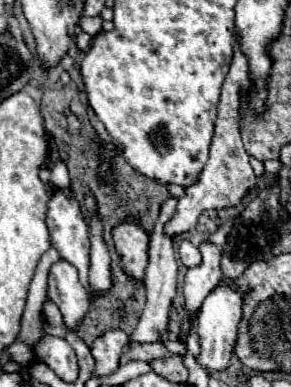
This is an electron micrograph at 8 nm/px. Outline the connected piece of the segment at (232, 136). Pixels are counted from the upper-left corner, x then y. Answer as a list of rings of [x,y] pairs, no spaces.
[[[236,33],[236,43],[234,43],[234,59],[230,65],[230,73],[224,81],[222,95],[220,95],[220,105],[218,105],[218,119],[216,119],[216,133],[212,137],[210,145],[210,159],[198,177],[198,183],[186,189],[186,195],[178,199],[176,215],[174,219],[166,225],[168,235],[180,235],[184,231],[192,231],[196,227],[198,215],[206,209],[224,209],[240,203],[240,199],[256,187],[256,175],[248,163],[248,153],[244,151],[242,139],[240,139],[240,103],[248,87],[248,59],[240,47],[240,35]]]

